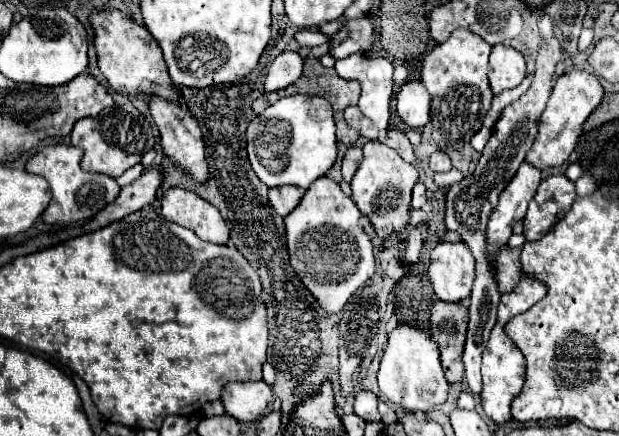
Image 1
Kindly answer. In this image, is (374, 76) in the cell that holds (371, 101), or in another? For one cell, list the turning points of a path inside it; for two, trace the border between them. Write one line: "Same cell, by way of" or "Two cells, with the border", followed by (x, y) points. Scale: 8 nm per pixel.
Same cell, by way of (379, 89)

